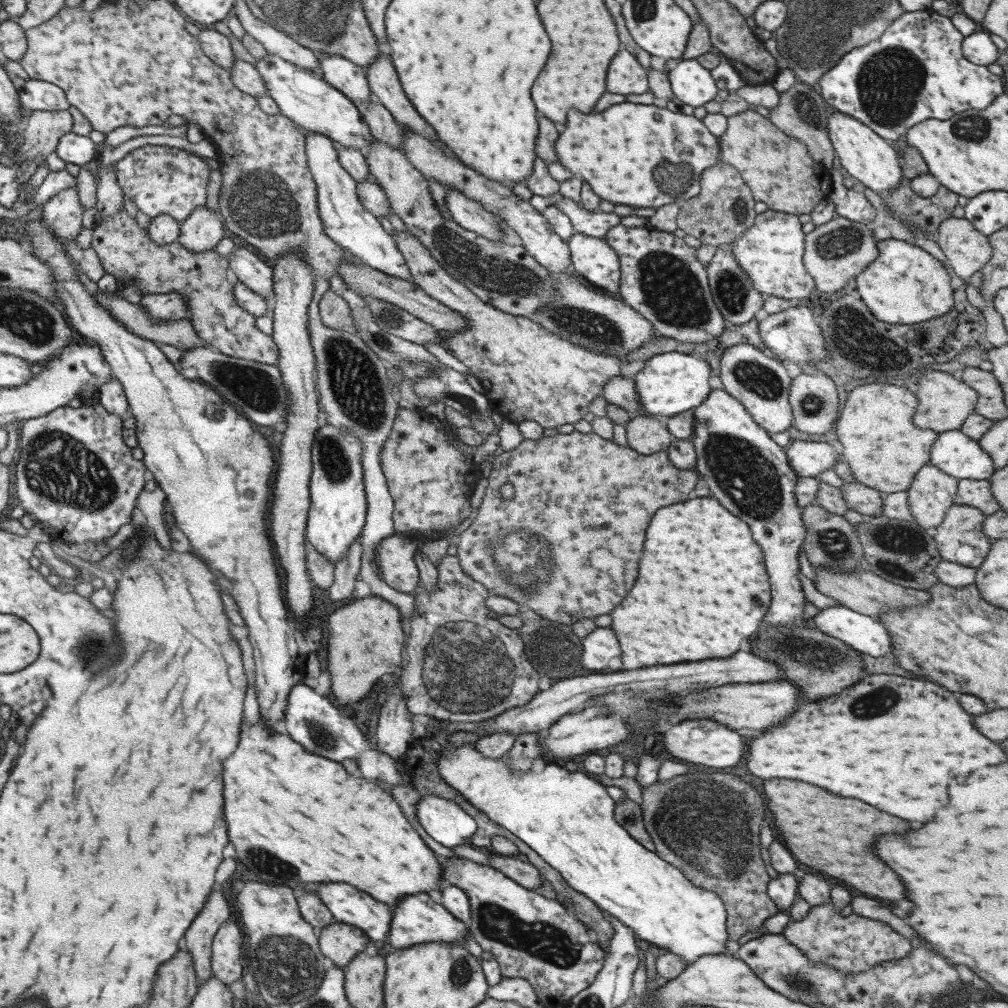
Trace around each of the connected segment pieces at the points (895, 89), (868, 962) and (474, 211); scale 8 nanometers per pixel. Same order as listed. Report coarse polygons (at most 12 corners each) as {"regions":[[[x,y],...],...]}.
{"regions":[[[930,7],[818,78],[883,140],[981,110],[1001,78]],[[831,900],[780,934],[811,962],[859,974],[905,958],[890,926]],[[447,190],[444,206],[461,228],[490,241],[503,232],[480,202]]]}

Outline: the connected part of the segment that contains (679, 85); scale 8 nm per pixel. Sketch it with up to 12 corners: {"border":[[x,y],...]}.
{"border":[[681,59],[667,78],[675,98],[703,106],[718,98],[697,59]]}

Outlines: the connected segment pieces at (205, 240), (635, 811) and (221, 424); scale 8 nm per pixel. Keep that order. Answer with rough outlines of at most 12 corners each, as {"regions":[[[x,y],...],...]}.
{"regions":[[[198,206],[179,223],[179,244],[212,250],[223,238],[220,216]],[[627,797],[614,803],[613,820],[640,846],[655,851],[642,813]],[[42,224],[65,320],[99,348],[190,553],[231,582],[269,734],[305,657],[265,528],[275,457],[78,281]]]}

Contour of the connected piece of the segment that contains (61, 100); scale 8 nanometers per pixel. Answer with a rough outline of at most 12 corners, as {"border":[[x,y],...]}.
{"border":[[27,79],[17,91],[22,116],[70,105],[59,86]]}

